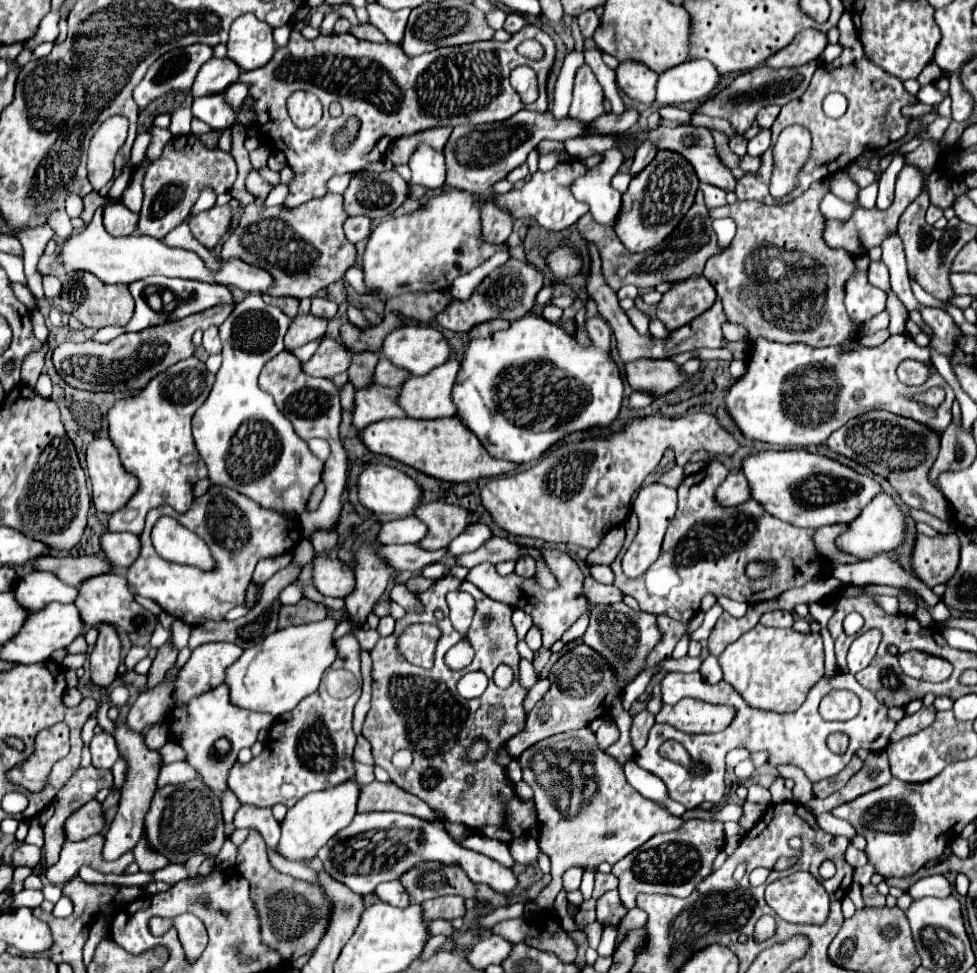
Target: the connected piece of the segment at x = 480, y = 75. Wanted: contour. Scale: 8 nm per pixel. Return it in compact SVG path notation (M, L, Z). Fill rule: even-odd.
M535 25L521 29L507 43L493 39L483 43L441 47L417 57L405 55L401 45L389 41L361 41L351 33L307 41L293 29L289 45L283 49L277 47L277 53L269 65L257 71L245 71L239 81L251 83L249 95L255 99L253 109L257 115L257 125L261 133L273 141L273 149L277 145L277 151L285 153L287 165L295 171L295 179L289 183L291 195L287 197L285 205L297 207L309 199L323 197L327 193L325 183L333 175L343 175L383 161L389 143L401 137L411 137L433 127L497 123L513 117L521 109L531 109L537 113L549 111L547 77L553 69L555 53L557 49L551 35ZM525 39L537 39L543 45L545 57L541 61L531 61L517 53L517 45ZM519 65L529 65L537 73L539 99L535 103L523 105L517 91L509 83L509 73ZM295 91L311 91L323 105L323 119L309 131L299 131L287 113L287 99ZM333 101L341 103L341 117L331 117L327 113L329 103ZM351 115L361 121L361 129L351 141L349 149L345 153L337 153L329 141Z

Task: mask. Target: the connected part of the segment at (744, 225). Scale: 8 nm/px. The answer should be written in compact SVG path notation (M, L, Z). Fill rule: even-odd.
M829 179L815 181L803 195L783 205L765 205L759 201L737 201L721 209L711 209L711 217L733 217L737 223L735 241L705 265L705 277L715 287L729 321L741 323L749 331L749 339L765 337L781 343L807 343L811 347L827 347L845 341L851 333L851 321L845 313L843 295L845 281L853 271L853 257L845 249L833 249L823 239L825 217L819 209L821 199L829 193Z

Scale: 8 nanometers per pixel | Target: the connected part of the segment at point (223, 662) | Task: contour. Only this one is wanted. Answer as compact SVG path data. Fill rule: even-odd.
M205 643L193 649L177 677L177 693L173 695L175 707L183 707L191 697L221 685L221 681L225 681L227 667L231 667L241 653L243 649L233 643Z

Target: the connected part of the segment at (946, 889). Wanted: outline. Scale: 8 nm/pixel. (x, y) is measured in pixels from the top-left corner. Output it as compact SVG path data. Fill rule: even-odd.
M931 875L915 885L911 885L909 895L913 899L923 899L923 897L949 897L953 893L953 885L943 877L943 875Z

